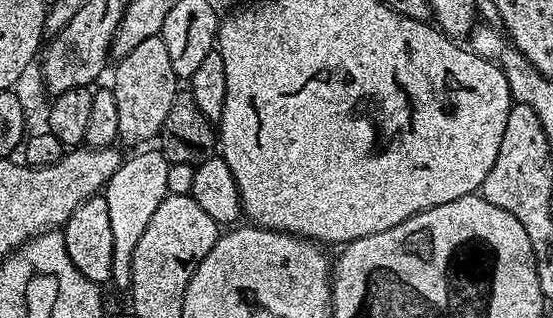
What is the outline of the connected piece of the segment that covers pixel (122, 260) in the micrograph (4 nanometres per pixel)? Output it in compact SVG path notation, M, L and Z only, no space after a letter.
M158 148L135 151L131 158L120 160L117 171L108 179L105 192L102 194L105 203L109 203L109 228L113 230L113 271L110 284L123 291L131 288L131 268L133 267L133 251L137 251L145 227L149 227L149 219L153 219L153 211L161 207L161 203L169 196L167 184L171 181L173 166L165 154Z

